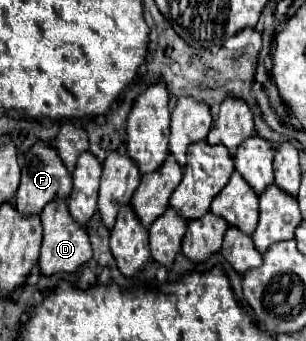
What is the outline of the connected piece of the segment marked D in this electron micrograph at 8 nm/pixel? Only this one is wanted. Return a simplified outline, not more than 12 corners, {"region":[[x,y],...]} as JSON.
{"region":[[53,200],[41,212],[43,276],[91,260],[83,226]]}

